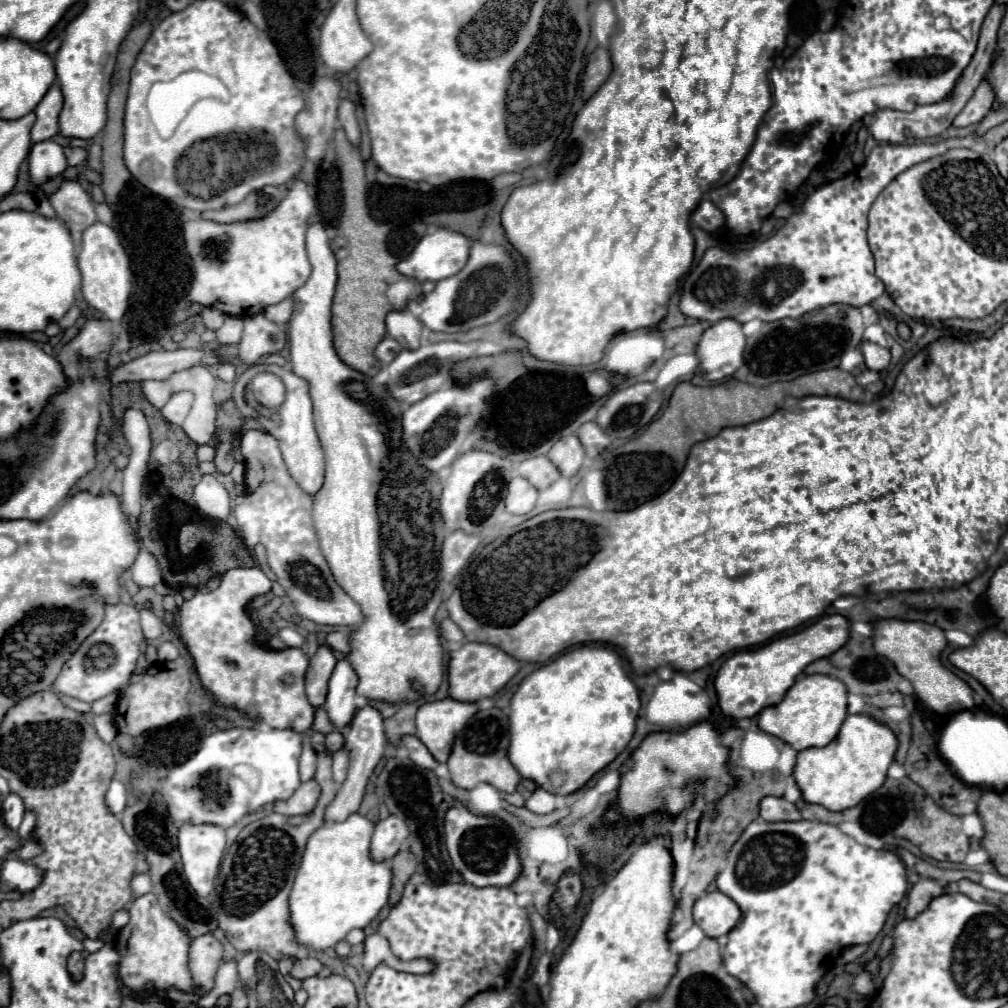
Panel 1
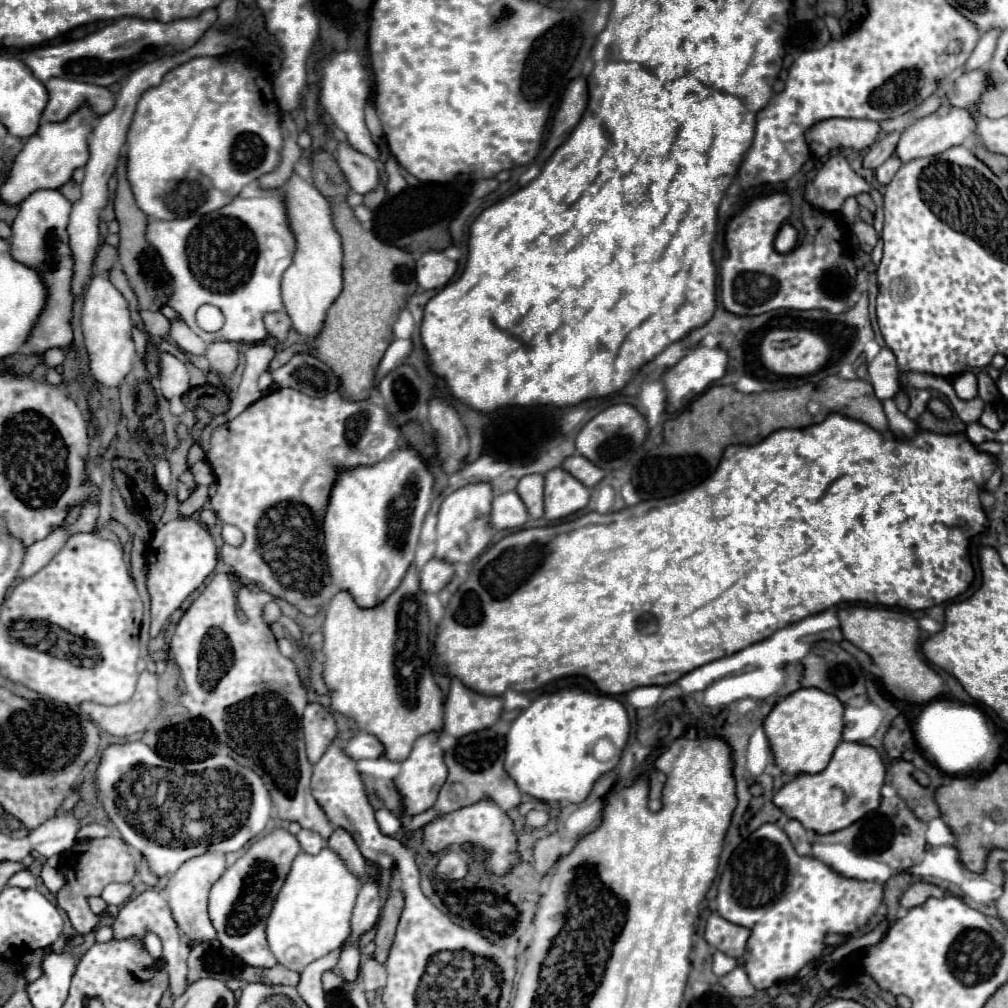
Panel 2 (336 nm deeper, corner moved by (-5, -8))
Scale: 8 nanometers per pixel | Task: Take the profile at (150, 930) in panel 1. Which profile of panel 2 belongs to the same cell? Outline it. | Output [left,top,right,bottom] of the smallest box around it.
[113,889,189,997]

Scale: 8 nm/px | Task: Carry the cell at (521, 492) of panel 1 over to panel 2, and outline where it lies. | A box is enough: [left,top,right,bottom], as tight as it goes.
[491,491,529,531]

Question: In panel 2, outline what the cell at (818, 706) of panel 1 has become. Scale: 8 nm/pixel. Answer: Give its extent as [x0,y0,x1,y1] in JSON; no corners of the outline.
[763,689,843,773]

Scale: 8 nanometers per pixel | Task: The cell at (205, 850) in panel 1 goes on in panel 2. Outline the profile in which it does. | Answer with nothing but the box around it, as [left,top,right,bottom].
[167,853,225,941]

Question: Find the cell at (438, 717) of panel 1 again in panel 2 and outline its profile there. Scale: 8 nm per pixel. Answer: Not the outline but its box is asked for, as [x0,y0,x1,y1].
[395,733,447,815]

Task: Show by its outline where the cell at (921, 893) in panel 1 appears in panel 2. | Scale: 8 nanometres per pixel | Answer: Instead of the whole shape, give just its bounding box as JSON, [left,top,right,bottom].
[899,881,945,909]

